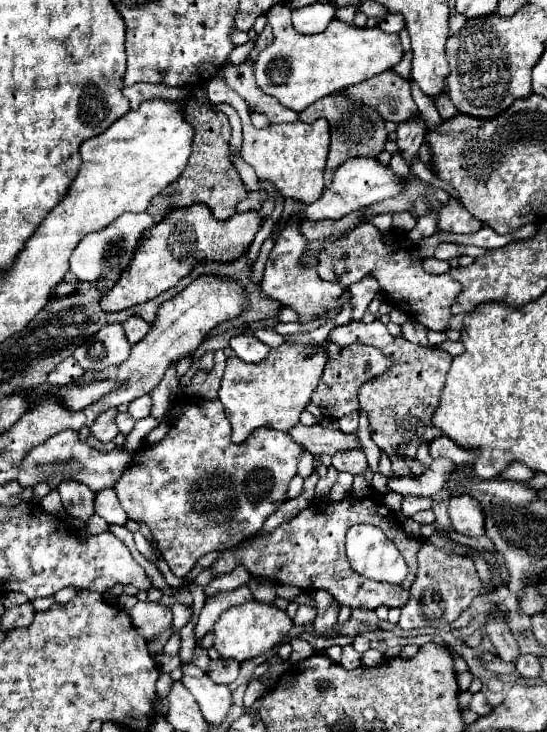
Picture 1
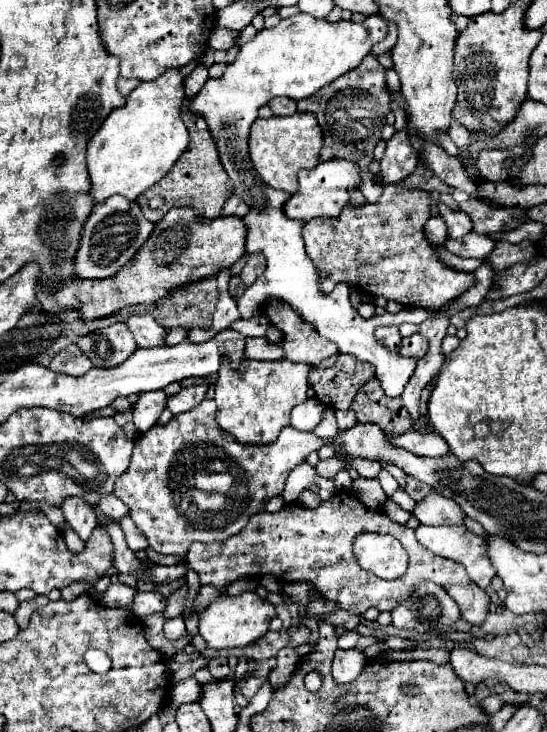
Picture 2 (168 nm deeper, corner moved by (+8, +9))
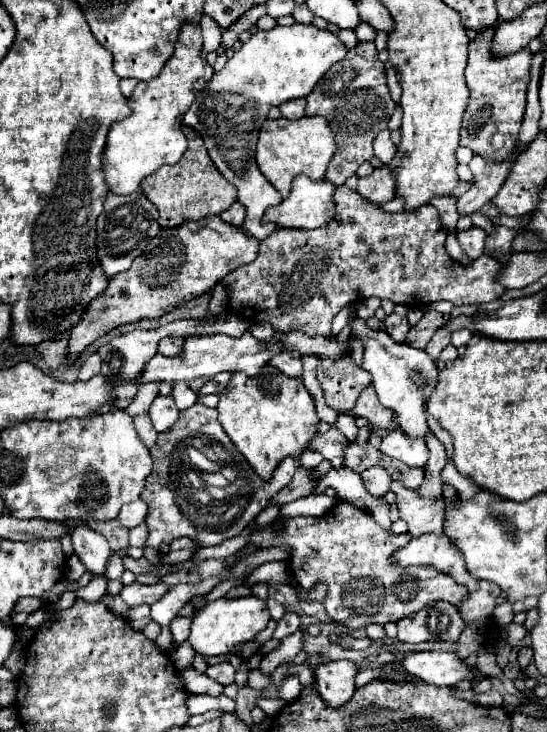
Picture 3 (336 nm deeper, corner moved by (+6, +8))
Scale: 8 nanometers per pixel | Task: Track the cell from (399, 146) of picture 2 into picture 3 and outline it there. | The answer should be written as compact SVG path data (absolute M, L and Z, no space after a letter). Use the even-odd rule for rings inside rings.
M387 165L375 169L369 177L361 177L357 183L357 193L377 205L395 199L395 177Z

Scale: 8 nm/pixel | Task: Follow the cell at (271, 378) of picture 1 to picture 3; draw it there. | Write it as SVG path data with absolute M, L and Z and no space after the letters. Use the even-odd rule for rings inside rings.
M233 373L229 387L219 395L217 411L223 431L263 481L273 477L273 471L285 457L299 459L309 441L317 435L319 425L315 401L307 393L303 381L291 379L283 373L261 375L261 387L257 377Z

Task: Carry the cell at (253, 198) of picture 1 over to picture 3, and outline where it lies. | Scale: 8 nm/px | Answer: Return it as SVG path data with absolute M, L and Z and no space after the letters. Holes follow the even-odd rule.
M235 201L227 211L223 211L221 215L219 215L225 223L229 223L229 225L235 225L235 227L241 227L243 225L243 219L245 219L245 207L239 203L239 201Z

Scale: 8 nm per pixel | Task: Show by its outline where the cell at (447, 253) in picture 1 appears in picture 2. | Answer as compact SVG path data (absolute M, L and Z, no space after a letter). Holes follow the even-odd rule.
M433 216L433 218L427 220L427 224L425 224L425 236L435 246L439 246L439 244L445 242L445 222L443 222L441 216Z

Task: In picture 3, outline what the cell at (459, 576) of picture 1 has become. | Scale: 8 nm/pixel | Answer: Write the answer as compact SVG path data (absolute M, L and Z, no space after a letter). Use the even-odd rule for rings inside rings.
M435 601L423 607L419 613L409 615L397 623L397 639L403 643L423 641L457 641L465 623L455 605L447 601Z

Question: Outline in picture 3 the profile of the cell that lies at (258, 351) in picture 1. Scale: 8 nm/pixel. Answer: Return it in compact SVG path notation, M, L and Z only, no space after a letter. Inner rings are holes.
M289 351L277 353L271 359L271 365L277 367L287 377L299 377L299 379L303 377L303 363L301 363L301 355L299 353L289 353Z

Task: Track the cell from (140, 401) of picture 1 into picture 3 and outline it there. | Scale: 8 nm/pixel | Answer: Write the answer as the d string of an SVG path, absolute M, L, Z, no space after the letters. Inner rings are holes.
M157 397L149 409L149 415L151 415L151 421L153 421L153 427L157 431L165 431L169 429L177 417L179 417L179 409L175 407L175 401L173 397Z

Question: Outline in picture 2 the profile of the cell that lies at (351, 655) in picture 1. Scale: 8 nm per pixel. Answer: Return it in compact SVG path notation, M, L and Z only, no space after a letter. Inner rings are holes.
M357 648L351 650L335 650L335 658L333 658L333 678L339 684L349 684L351 680L355 680L359 676L359 672L365 666L365 654L359 652Z

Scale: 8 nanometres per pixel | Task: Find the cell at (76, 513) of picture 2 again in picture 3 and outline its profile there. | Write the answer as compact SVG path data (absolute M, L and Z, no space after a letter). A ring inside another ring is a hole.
M79 525L71 533L73 547L85 569L95 577L105 577L107 561L111 559L111 547L107 539L101 533L95 533L93 529Z

